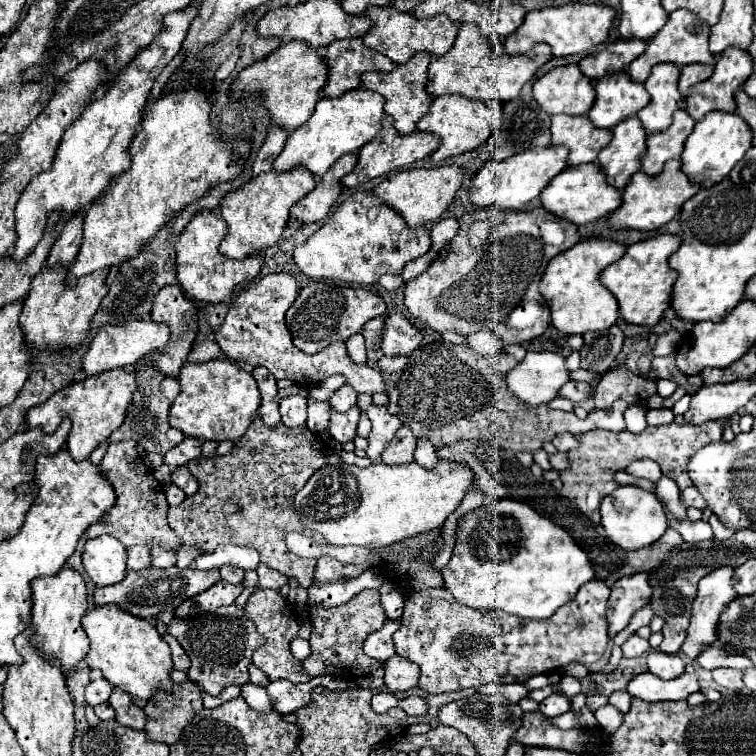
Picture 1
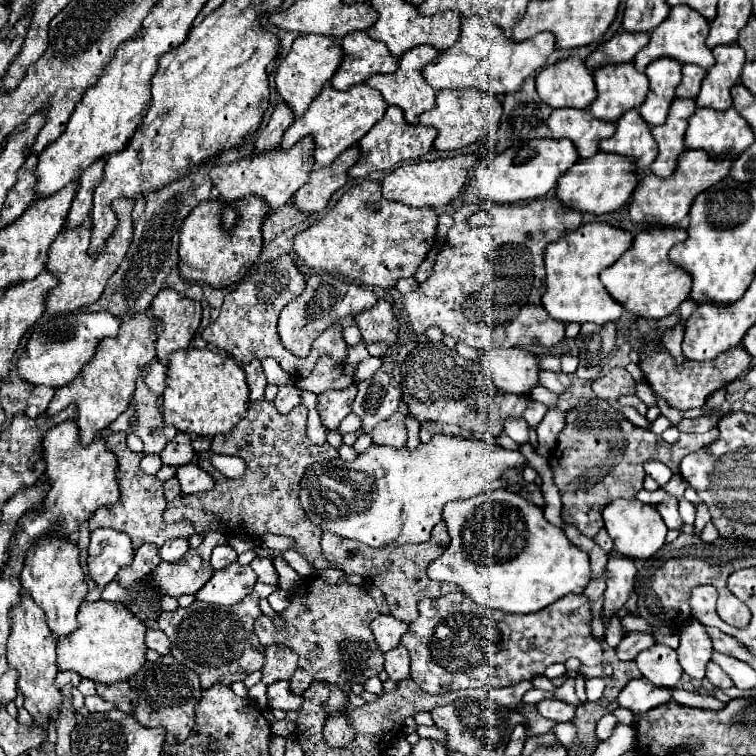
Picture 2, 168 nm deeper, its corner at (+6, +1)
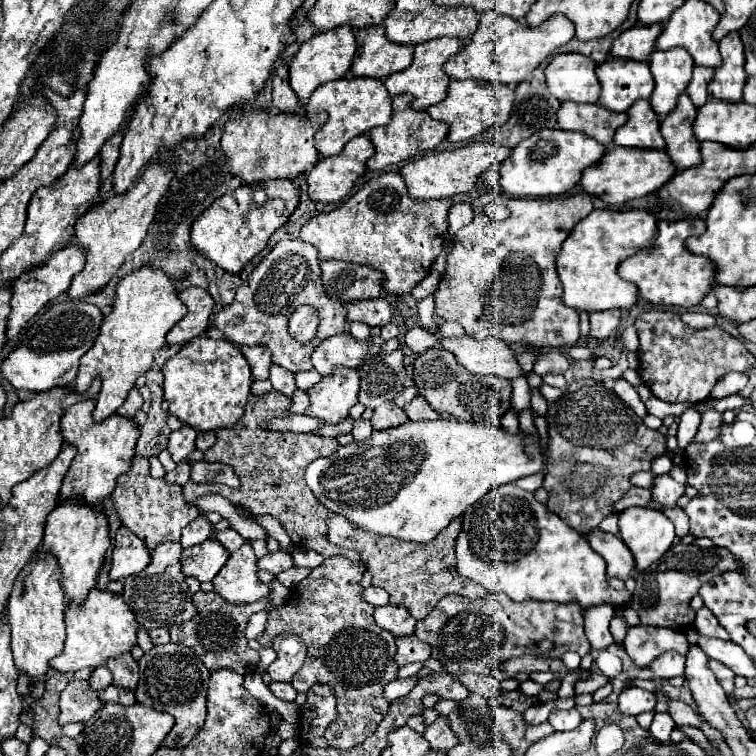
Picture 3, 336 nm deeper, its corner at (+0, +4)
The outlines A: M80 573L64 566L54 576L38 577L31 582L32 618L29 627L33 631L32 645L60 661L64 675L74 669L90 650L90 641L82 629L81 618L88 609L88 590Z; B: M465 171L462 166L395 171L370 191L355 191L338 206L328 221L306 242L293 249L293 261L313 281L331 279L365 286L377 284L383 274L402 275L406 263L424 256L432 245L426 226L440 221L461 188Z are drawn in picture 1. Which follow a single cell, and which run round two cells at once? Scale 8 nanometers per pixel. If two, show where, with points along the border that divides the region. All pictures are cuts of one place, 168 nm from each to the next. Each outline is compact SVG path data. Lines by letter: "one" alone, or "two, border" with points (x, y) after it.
A: one
B: two, border (372, 192), (393, 208), (409, 225), (422, 224), (425, 226)

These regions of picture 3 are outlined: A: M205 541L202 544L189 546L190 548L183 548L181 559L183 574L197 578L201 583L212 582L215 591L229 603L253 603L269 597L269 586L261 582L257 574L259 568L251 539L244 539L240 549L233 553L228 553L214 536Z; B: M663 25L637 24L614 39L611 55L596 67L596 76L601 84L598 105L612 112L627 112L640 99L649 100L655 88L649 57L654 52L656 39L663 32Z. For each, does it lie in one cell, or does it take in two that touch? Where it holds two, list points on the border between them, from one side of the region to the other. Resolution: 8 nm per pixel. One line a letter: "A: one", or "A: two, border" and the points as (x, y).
A: two, border (230, 553), (222, 567), (212, 581)
B: two, border (611, 55), (630, 58), (648, 61)

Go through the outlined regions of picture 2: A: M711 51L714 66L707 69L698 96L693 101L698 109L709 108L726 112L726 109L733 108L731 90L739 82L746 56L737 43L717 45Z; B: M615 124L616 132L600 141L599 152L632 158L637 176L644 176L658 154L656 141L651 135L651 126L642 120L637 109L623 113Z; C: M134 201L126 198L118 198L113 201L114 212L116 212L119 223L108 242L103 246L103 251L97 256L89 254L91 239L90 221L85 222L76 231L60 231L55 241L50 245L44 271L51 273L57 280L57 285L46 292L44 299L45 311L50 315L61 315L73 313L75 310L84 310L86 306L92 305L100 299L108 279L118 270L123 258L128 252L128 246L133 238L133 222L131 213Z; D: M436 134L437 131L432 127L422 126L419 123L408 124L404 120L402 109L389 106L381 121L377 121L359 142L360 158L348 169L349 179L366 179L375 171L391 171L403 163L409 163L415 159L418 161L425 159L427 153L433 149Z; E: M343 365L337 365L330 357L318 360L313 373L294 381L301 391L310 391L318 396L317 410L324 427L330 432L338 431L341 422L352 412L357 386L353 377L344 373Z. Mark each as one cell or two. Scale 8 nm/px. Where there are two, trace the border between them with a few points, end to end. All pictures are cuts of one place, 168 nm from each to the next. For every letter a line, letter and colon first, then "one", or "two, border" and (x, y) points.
A: one
B: one
C: one
D: one
E: two, border (353, 384), (343, 389), (329, 390), (317, 395)

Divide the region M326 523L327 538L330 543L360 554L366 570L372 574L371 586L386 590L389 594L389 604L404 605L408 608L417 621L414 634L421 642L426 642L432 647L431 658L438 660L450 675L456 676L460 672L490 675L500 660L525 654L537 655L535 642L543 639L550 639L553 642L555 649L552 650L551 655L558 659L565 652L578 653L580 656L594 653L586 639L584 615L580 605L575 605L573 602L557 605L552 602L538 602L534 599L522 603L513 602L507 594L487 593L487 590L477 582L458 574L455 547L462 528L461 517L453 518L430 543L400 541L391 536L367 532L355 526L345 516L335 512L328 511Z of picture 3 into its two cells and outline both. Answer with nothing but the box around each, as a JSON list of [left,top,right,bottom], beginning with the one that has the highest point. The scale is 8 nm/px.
[[326,511,487,621],[416,593,594,676]]

